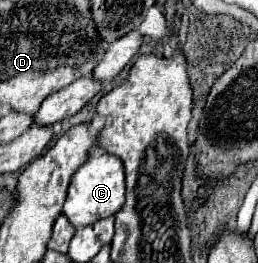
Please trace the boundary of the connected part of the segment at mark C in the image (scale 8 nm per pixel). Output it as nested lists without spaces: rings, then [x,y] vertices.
[[[100,154],[84,162],[72,176],[68,196],[62,208],[62,214],[68,218],[68,222],[74,228],[90,226],[96,220],[114,216],[124,202],[124,166],[120,158],[114,158],[112,154]]]

